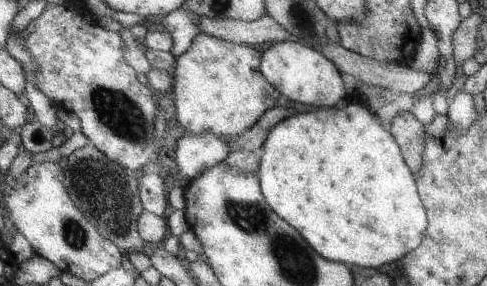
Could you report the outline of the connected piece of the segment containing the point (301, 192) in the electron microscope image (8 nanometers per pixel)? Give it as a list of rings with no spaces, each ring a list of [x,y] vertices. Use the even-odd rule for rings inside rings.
[[[349,103],[344,108],[319,107],[314,112],[295,113],[279,121],[279,124],[269,132],[269,136],[267,136],[267,140],[265,140],[261,149],[263,154],[260,156],[261,165],[257,172],[261,182],[262,193],[265,195],[267,202],[270,203],[275,214],[286,219],[291,226],[295,227],[299,231],[299,234],[302,234],[303,238],[323,258],[361,268],[379,268],[383,264],[389,264],[389,262],[402,259],[407,253],[410,253],[419,244],[422,244],[423,238],[426,237],[428,219],[426,207],[419,194],[418,182],[414,178],[414,173],[410,169],[410,165],[405,164],[406,160],[403,160],[404,156],[401,156],[402,147],[399,146],[397,139],[393,138],[379,124],[379,120],[367,108],[363,108],[359,104]]]

